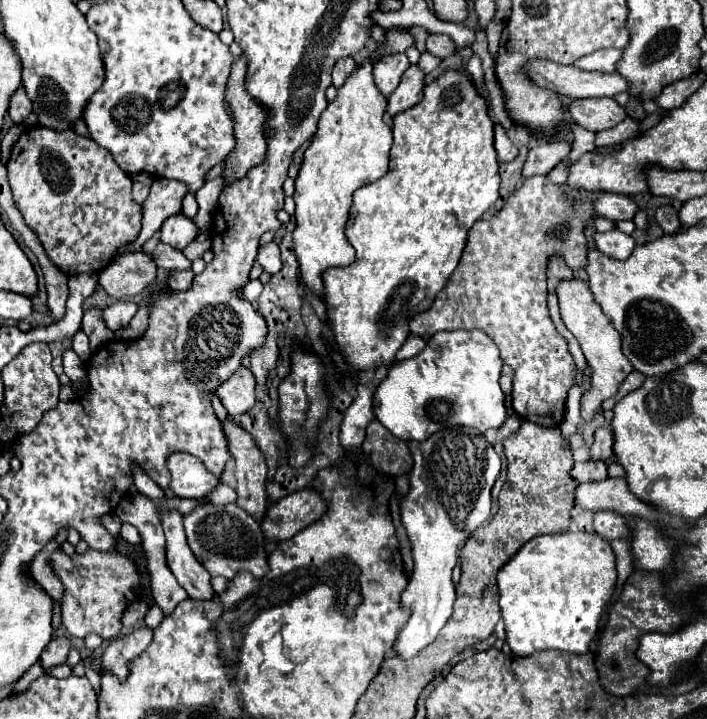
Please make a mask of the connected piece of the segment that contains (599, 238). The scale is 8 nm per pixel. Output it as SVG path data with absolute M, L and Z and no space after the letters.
M616 228L610 230L610 232L604 232L604 234L596 232L596 234L594 234L594 244L596 244L596 248L598 248L604 256L616 258L616 260L628 258L628 256L632 254L632 250L634 250L634 240L632 240L632 236L620 232L620 230L616 230Z

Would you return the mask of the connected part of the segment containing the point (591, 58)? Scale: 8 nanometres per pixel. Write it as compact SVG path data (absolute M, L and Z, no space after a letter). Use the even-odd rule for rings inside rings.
M614 48L598 50L584 58L578 58L574 66L588 72L616 72L616 62L620 60L620 56L622 56L622 50L614 50Z

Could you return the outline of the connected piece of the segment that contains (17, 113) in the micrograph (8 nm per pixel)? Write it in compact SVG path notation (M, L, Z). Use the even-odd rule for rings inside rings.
M20 86L20 90L16 90L16 94L12 94L8 114L14 120L14 124L20 124L30 112L32 112L32 102L28 102L28 96L24 94L24 88Z

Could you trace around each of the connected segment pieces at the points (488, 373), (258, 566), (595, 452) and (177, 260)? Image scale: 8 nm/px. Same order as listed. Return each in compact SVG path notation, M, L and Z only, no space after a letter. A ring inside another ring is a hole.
M482 330L438 332L420 354L388 370L374 394L374 414L402 440L426 440L442 428L440 422L472 426L480 432L500 428L506 422L504 392L498 384L502 366L496 344Z
M238 504L228 506L200 506L192 514L184 516L184 528L188 546L200 564L210 572L210 576L224 576L232 580L240 570L252 572L256 578L262 578L268 570L264 536L260 532L260 524L244 512Z
M600 428L594 434L594 444L590 446L590 460L604 460L608 462L612 458L612 430L610 428Z
M162 242L152 252L152 260L158 268L166 268L166 270L186 270L186 268L190 268L190 260L186 260L180 250L176 250L168 244L162 244Z

